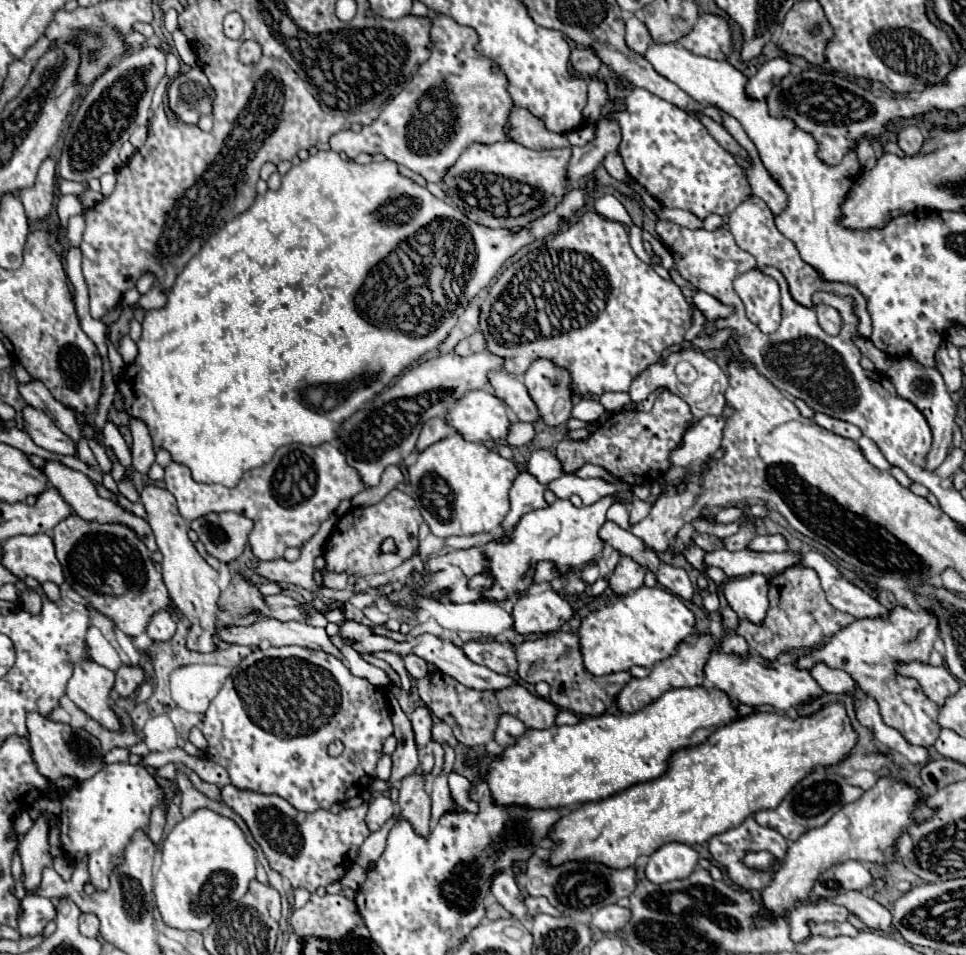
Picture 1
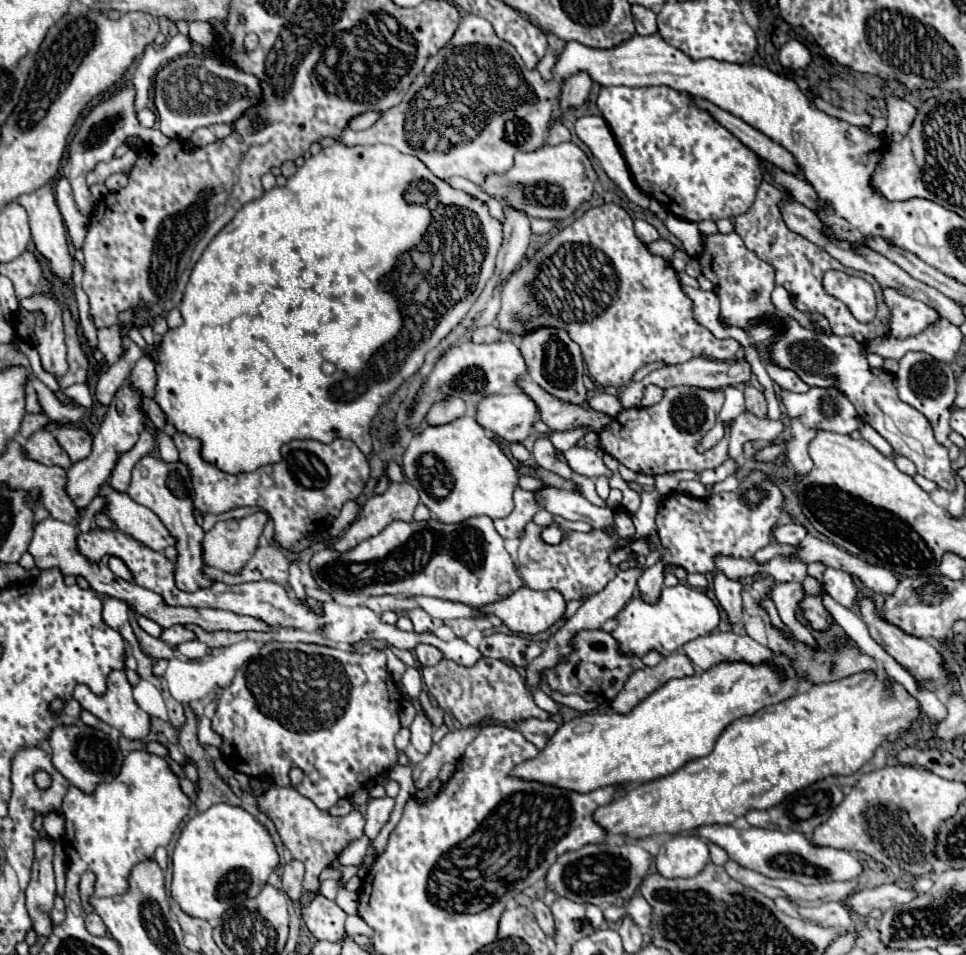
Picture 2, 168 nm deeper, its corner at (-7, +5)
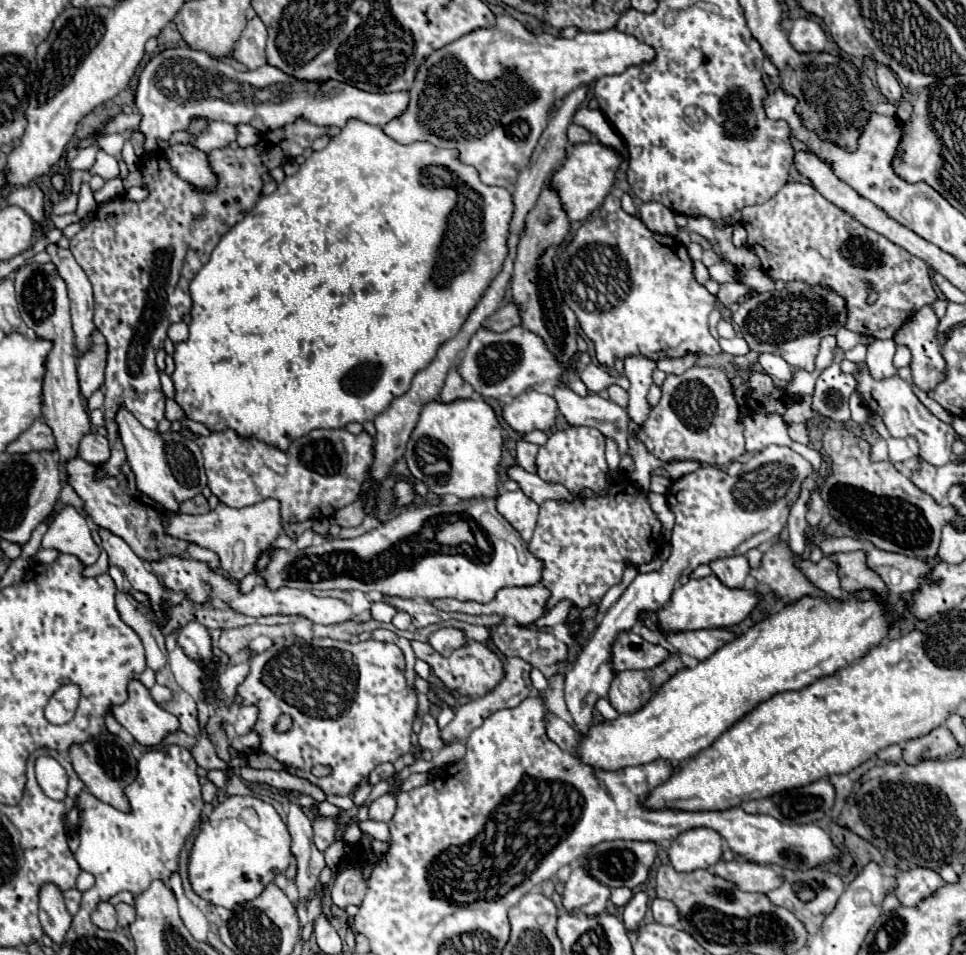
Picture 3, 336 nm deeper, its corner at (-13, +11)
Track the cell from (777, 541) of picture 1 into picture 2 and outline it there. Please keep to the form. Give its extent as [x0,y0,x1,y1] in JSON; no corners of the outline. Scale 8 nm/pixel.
[774,523,808,545]

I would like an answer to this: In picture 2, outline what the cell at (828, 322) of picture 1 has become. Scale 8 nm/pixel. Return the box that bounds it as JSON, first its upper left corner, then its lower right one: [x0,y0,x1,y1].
[734,183,890,343]

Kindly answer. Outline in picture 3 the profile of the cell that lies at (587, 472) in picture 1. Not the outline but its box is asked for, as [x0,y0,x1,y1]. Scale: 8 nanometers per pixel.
[404,399,504,499]

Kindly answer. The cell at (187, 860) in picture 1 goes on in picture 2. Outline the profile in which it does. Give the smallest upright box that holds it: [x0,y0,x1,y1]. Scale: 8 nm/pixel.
[172,803,278,921]

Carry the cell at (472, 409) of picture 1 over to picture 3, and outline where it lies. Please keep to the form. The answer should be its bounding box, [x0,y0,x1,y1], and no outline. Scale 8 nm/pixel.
[502,389,556,435]

